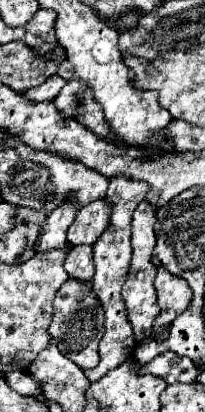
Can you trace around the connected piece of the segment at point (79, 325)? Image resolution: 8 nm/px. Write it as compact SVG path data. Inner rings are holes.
M67 279L61 289L57 291L57 297L53 301L55 313L53 321L49 325L49 333L57 339L59 351L69 357L73 363L77 363L81 369L95 367L99 363L99 341L105 335L105 311L91 287L91 283L79 283L75 279Z

